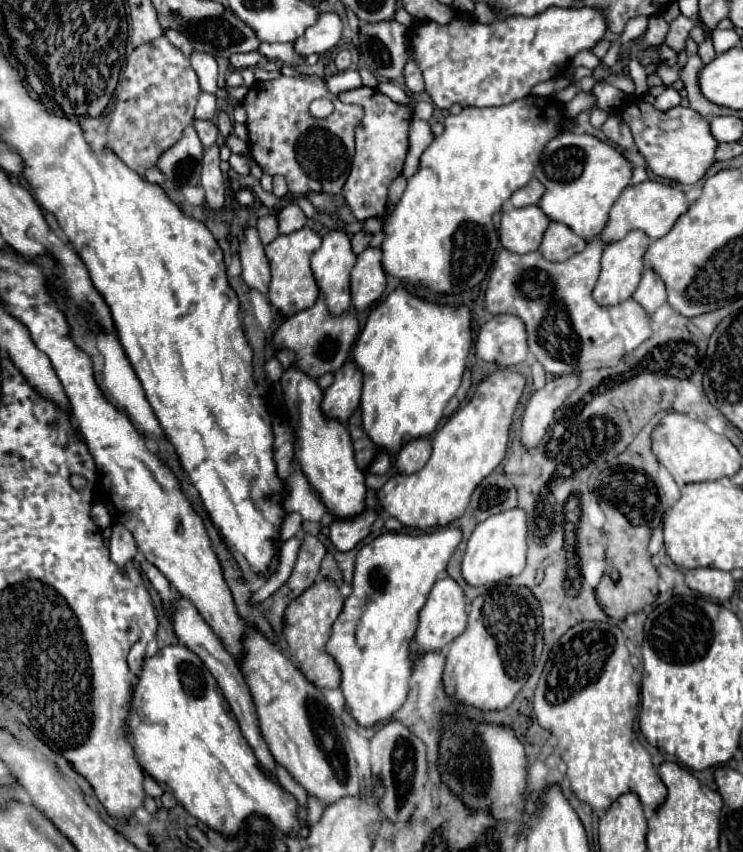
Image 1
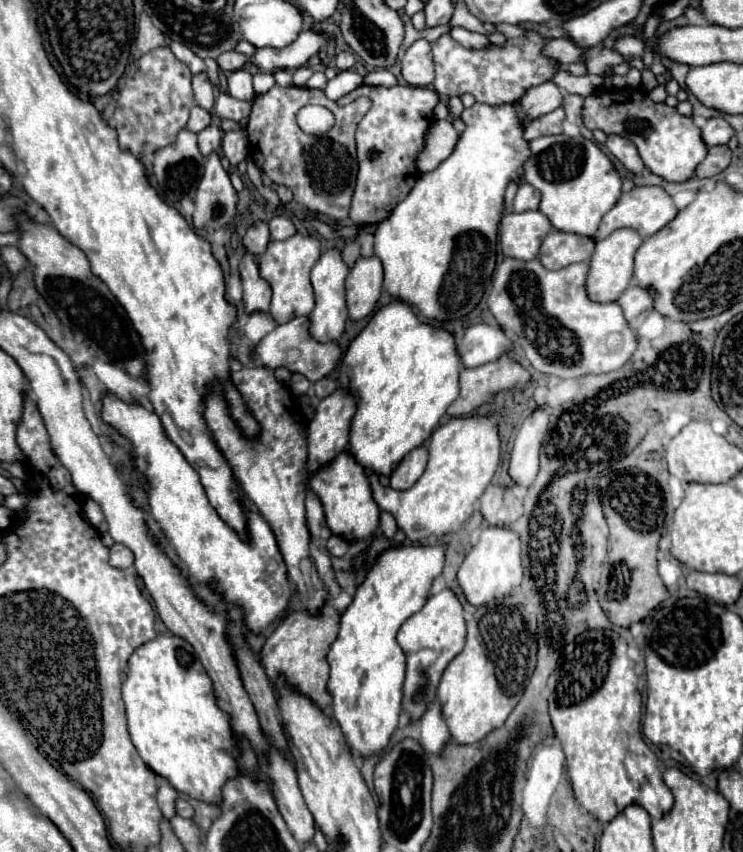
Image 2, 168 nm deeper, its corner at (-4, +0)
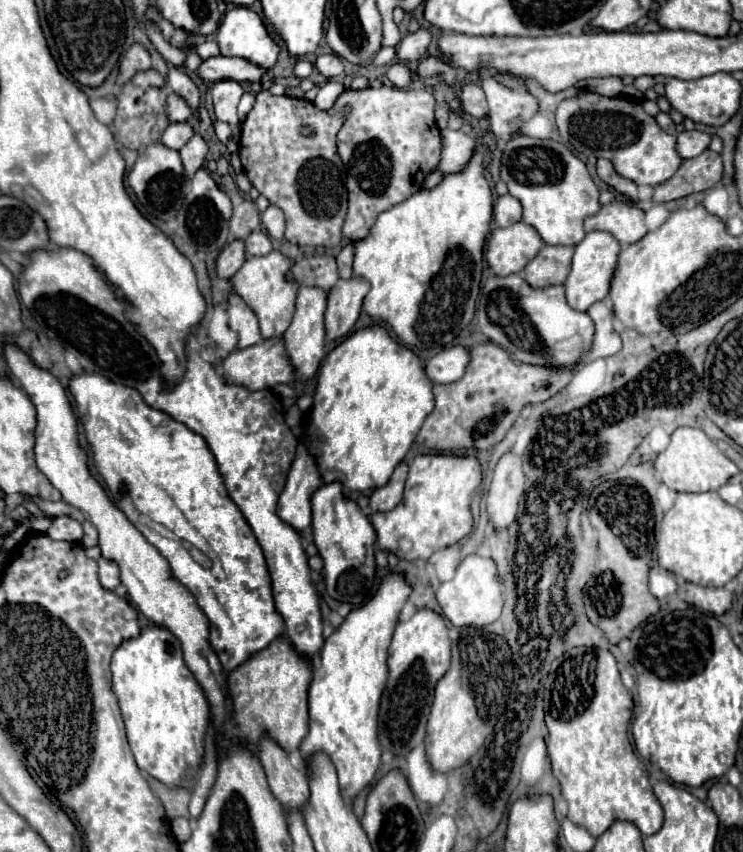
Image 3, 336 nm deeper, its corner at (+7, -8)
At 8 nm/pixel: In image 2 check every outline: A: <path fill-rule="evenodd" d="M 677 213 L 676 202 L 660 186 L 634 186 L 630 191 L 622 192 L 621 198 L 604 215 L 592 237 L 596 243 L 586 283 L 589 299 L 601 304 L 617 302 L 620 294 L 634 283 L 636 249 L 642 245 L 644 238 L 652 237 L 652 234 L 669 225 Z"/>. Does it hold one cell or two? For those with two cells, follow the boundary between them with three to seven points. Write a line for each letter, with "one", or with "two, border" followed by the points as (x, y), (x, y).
A: two, border (643, 238), (632, 228), (624, 227), (617, 228), (606, 237), (596, 241)

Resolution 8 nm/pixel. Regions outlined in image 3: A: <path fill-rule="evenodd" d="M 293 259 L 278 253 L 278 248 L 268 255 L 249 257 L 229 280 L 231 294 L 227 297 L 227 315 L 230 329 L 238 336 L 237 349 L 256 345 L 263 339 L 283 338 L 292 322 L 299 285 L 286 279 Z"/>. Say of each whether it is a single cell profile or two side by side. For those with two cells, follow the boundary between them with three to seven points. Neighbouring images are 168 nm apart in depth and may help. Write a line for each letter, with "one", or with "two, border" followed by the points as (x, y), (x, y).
A: two, border (232, 292), (254, 313), (258, 321), (260, 335), (263, 338)

